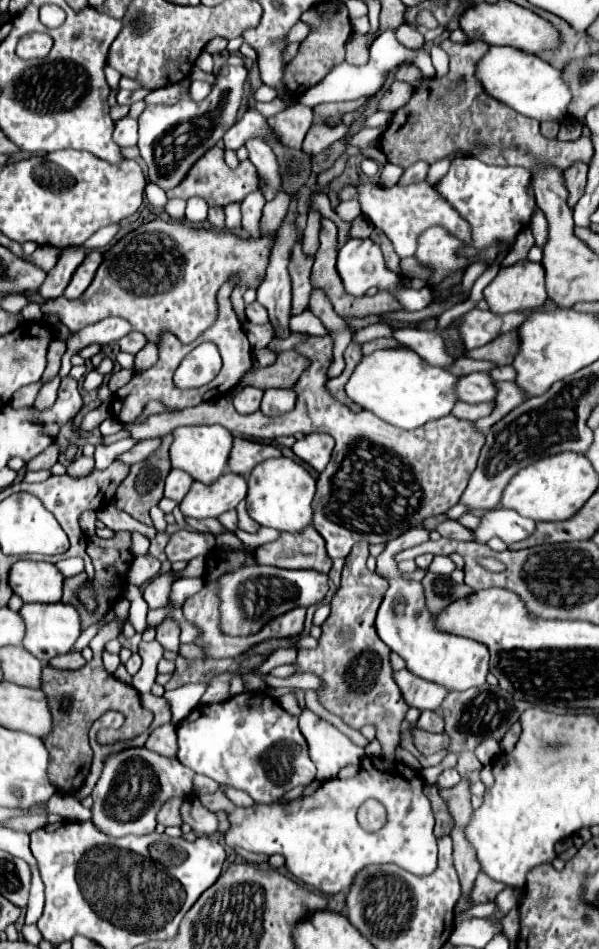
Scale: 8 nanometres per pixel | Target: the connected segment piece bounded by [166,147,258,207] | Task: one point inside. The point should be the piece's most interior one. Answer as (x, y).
(209, 178)

